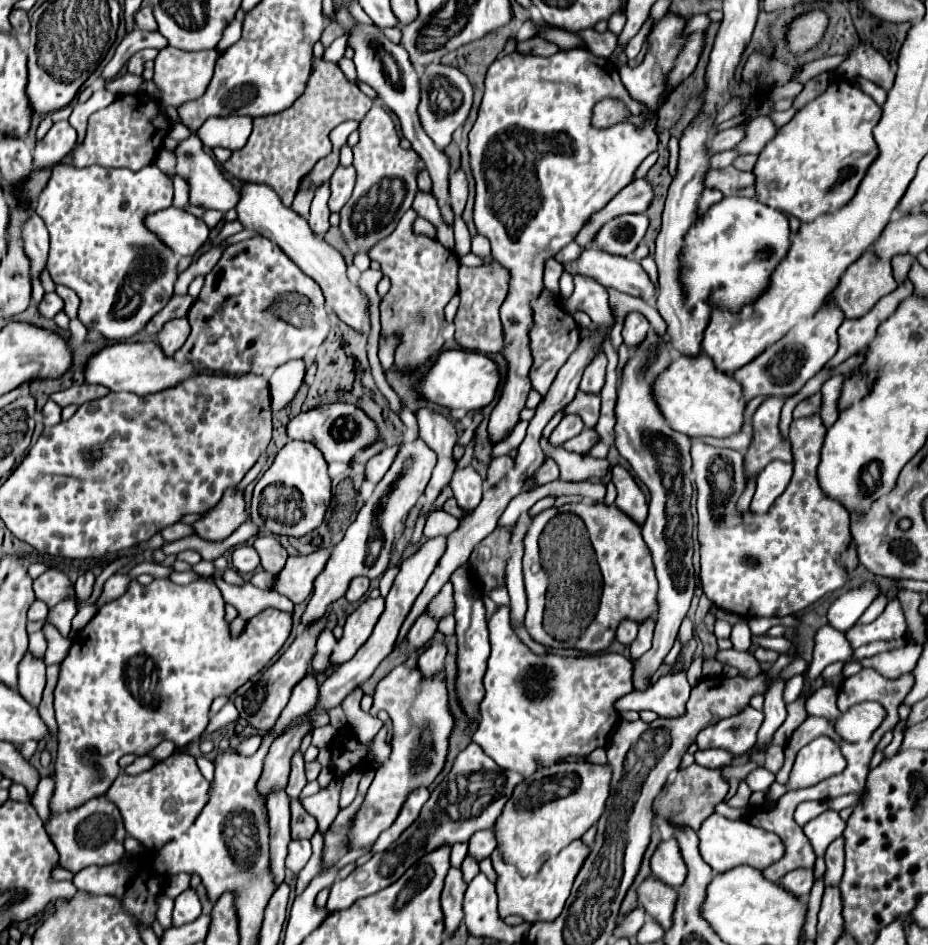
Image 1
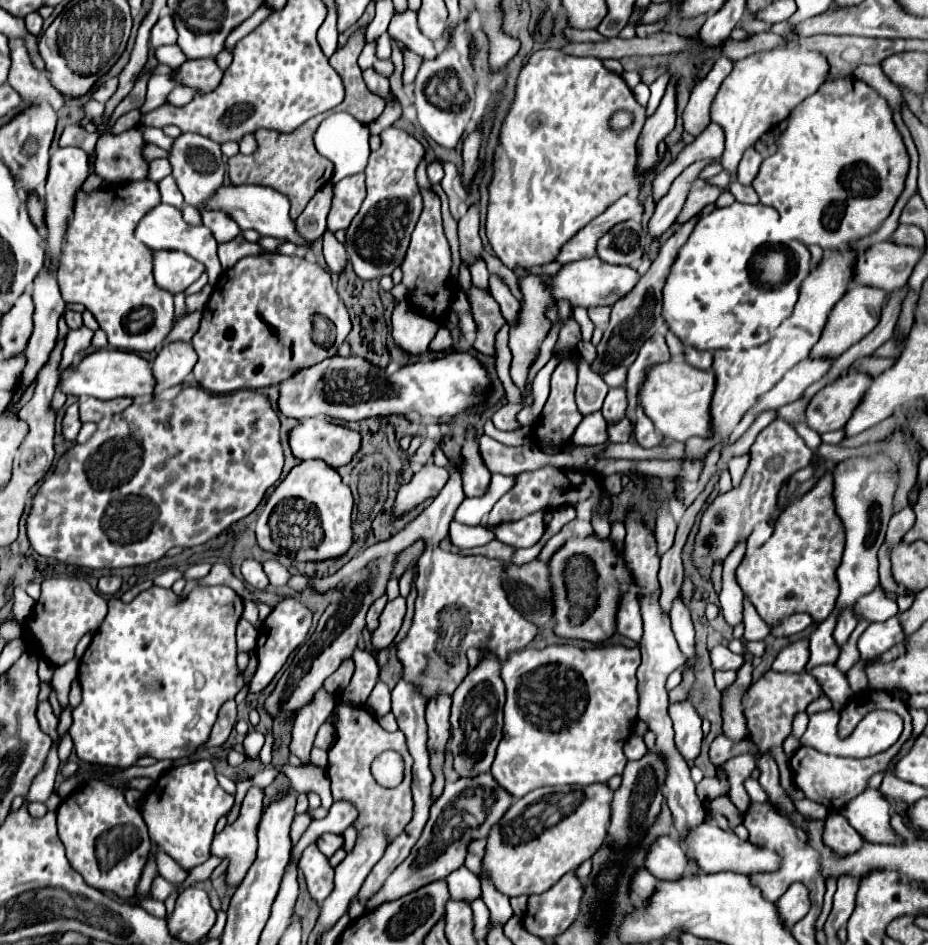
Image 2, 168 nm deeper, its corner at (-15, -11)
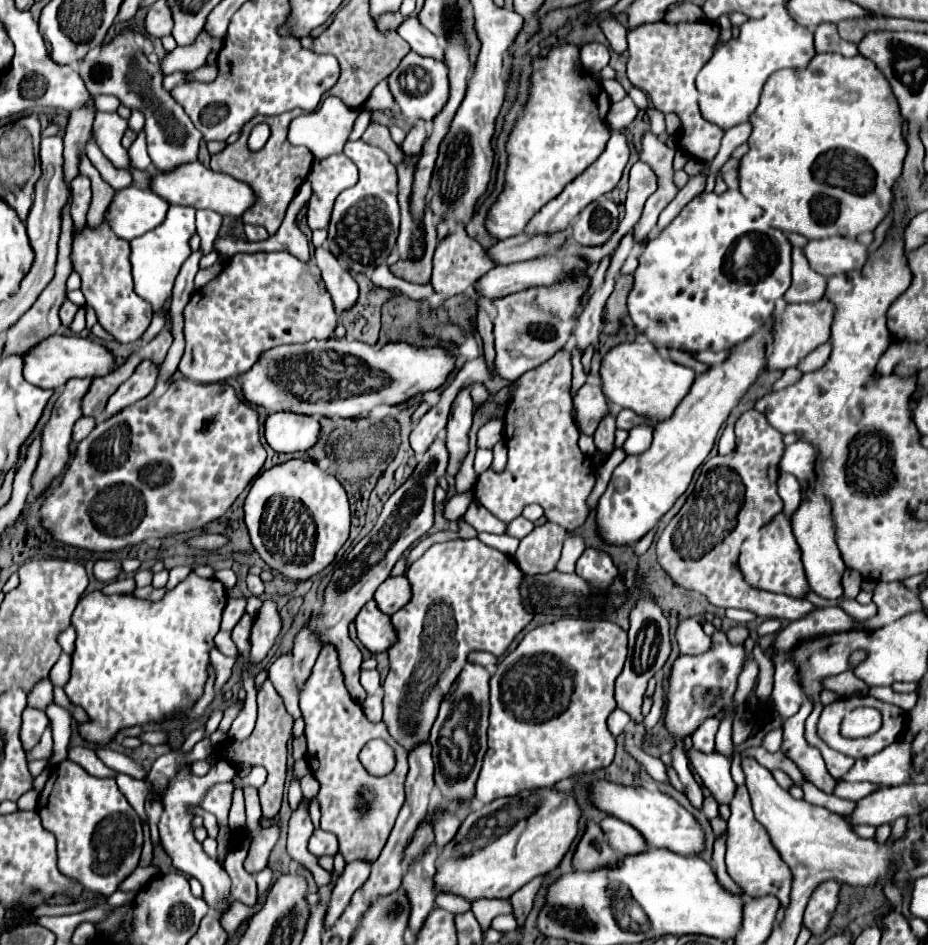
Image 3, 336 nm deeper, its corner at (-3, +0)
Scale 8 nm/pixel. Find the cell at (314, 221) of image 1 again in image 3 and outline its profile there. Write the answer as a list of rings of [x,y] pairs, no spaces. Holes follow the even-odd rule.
[[[316,248],[314,258],[316,258],[316,266],[322,272],[326,290],[332,296],[336,312],[350,310],[358,298],[358,284],[354,282],[350,272],[342,264],[338,264],[338,260],[326,248]]]

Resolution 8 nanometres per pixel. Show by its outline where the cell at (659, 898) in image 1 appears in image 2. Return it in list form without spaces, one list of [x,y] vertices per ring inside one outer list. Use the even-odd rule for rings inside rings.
[[[640,869],[634,875],[634,879],[632,879],[630,899],[636,905],[646,905],[648,903],[648,897],[652,897],[652,891],[656,893],[656,885],[658,885],[658,879],[652,877],[652,873],[648,873],[646,869]]]

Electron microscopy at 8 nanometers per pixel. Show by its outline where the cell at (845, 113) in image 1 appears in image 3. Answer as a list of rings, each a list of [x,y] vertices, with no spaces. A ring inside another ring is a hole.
[[[816,54],[804,70],[778,70],[776,74],[772,74],[772,78],[768,78],[764,92],[760,96],[760,104],[750,118],[752,134],[748,138],[748,152],[742,156],[740,168],[738,168],[740,194],[750,202],[760,204],[766,211],[767,218],[771,216],[770,226],[786,234],[798,232],[804,238],[814,240],[814,238],[830,238],[830,236],[856,238],[858,234],[872,232],[888,216],[890,206],[892,206],[892,186],[896,178],[902,174],[902,162],[908,150],[902,136],[902,122],[904,120],[900,114],[900,106],[896,102],[896,96],[892,94],[892,88],[888,86],[888,80],[884,78],[884,74],[880,74],[876,64],[864,58],[862,54],[852,56],[852,58],[846,58],[840,54]]]

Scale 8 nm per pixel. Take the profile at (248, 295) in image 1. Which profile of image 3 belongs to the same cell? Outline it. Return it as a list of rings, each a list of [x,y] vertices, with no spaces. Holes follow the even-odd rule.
[[[254,252],[234,254],[226,270],[210,280],[204,288],[196,290],[184,308],[184,338],[186,350],[180,362],[180,372],[202,384],[222,382],[238,376],[254,366],[260,354],[280,344],[300,344],[310,340],[324,340],[334,334],[336,312],[332,298],[320,278],[314,262],[300,262],[290,252]]]

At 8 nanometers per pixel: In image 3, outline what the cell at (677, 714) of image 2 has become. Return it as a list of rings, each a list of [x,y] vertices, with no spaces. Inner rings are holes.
[[[688,750],[688,756],[696,768],[696,772],[702,776],[706,788],[712,792],[718,806],[730,804],[736,792],[736,784],[730,776],[730,760],[722,754],[702,754],[696,750]]]

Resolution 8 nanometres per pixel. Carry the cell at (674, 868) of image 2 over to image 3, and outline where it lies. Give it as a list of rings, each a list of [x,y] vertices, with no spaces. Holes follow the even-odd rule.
[[[612,816],[602,818],[600,828],[604,830],[604,836],[608,838],[608,844],[612,846],[614,852],[620,852],[626,856],[626,854],[638,854],[638,852],[648,850],[640,832],[632,830],[630,824],[626,824],[618,818],[612,818]]]

